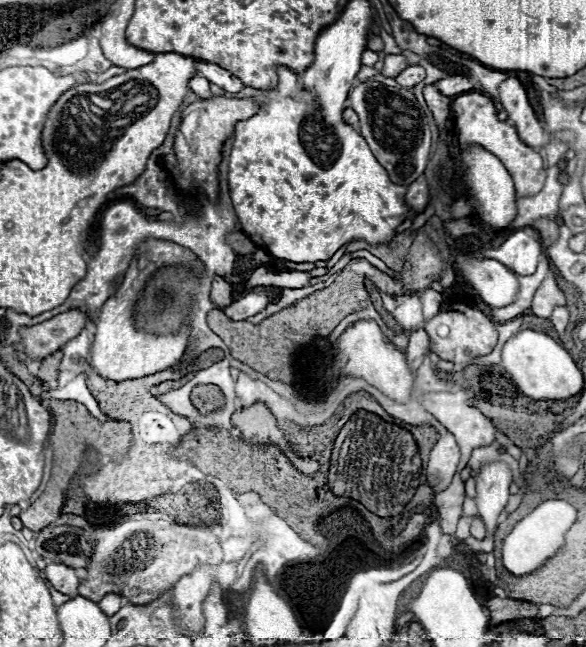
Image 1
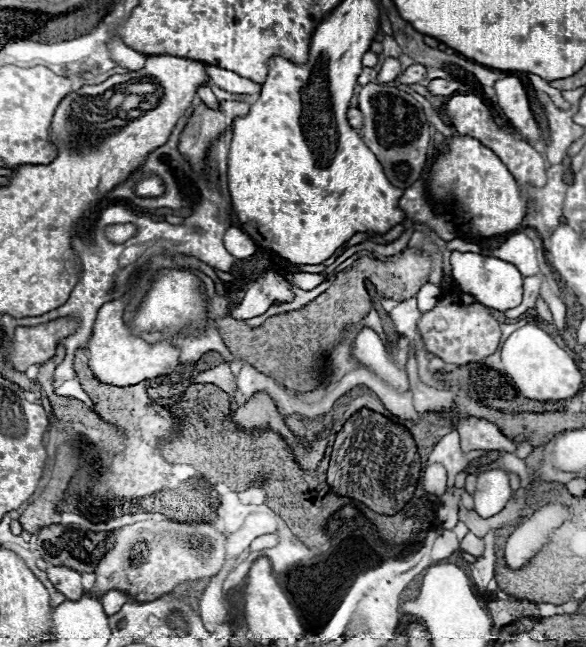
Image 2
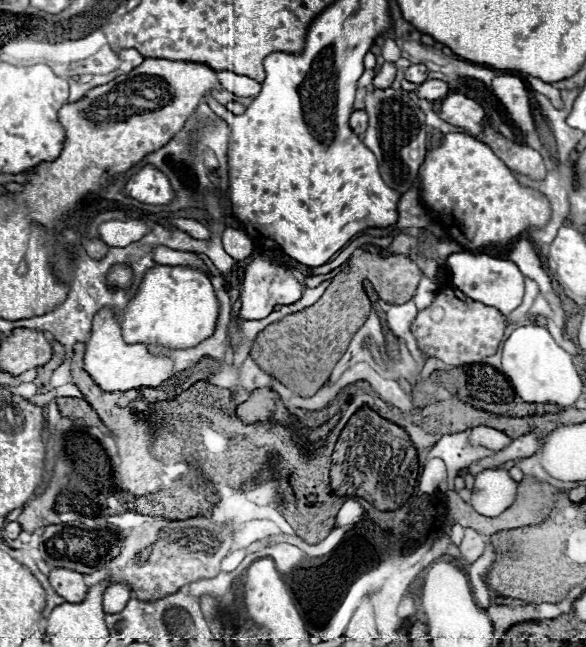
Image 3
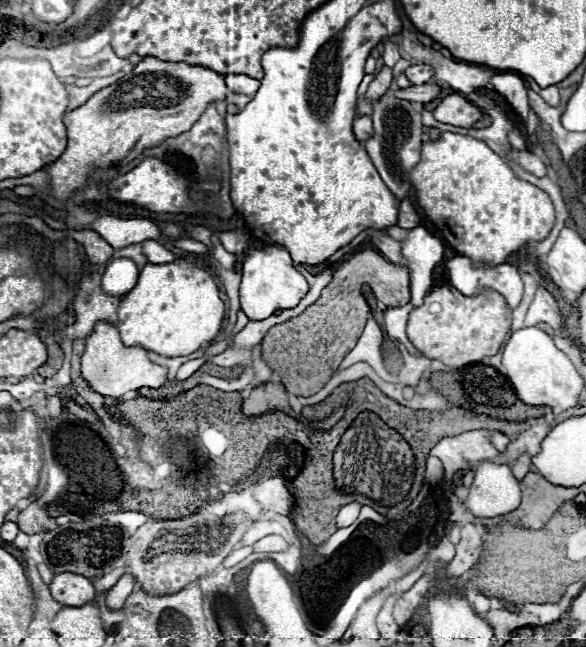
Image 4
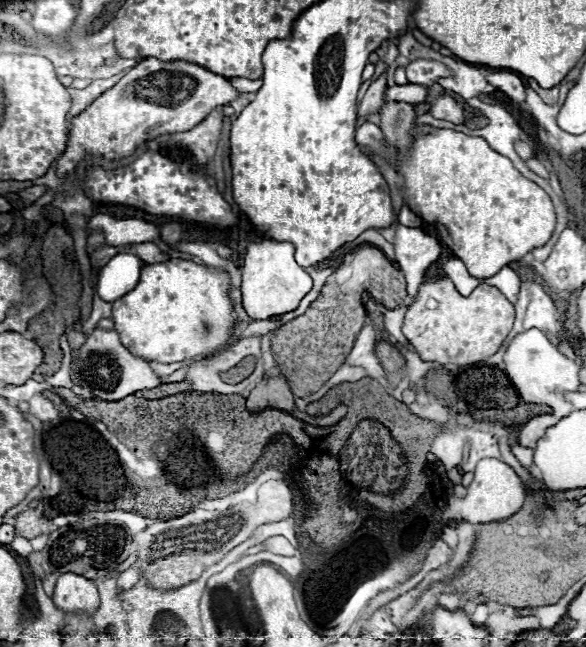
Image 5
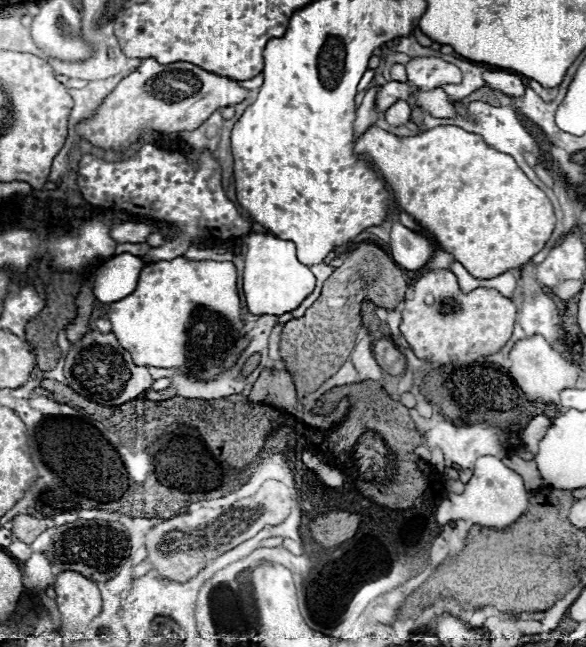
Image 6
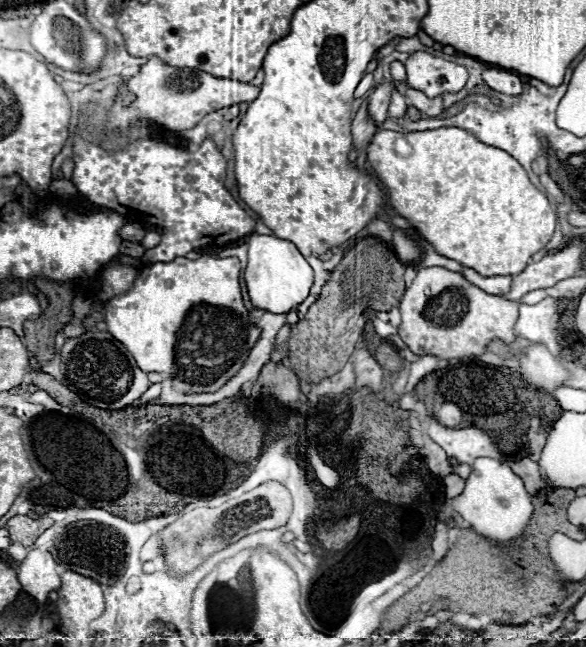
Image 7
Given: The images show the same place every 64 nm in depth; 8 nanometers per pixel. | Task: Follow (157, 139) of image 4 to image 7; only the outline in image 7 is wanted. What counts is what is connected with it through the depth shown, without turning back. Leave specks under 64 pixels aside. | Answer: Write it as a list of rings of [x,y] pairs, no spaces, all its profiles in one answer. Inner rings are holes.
[[[154,56],[142,66],[142,70],[134,78],[130,78],[126,82],[126,90],[132,92],[136,96],[136,100],[128,108],[124,108],[122,100],[116,98],[114,106],[108,114],[108,122],[104,124],[104,132],[126,130],[130,124],[140,122],[140,120],[156,122],[168,130],[186,130],[186,128],[192,128],[194,124],[198,124],[202,120],[202,116],[206,116],[210,112],[254,100],[254,96],[258,96],[258,92],[260,92],[260,86],[236,82],[236,80],[214,78],[200,70],[176,68]]]

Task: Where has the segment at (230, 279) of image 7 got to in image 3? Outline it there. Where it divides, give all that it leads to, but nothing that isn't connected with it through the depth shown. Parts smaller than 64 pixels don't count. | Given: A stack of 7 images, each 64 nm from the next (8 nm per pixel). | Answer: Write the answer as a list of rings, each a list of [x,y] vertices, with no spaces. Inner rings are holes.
[[[154,266],[144,274],[136,294],[126,304],[120,328],[128,344],[142,342],[166,350],[184,350],[198,346],[214,334],[218,312],[220,302],[202,270],[192,266]]]

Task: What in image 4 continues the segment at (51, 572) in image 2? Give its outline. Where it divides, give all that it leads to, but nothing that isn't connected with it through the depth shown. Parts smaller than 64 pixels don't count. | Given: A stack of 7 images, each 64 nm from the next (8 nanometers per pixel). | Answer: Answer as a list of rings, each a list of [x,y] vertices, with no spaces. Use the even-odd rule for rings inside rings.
[[[72,572],[56,574],[50,584],[50,592],[54,600],[60,602],[62,606],[70,604],[78,608],[78,604],[90,604],[90,600],[96,600],[94,584],[88,578],[72,574]]]

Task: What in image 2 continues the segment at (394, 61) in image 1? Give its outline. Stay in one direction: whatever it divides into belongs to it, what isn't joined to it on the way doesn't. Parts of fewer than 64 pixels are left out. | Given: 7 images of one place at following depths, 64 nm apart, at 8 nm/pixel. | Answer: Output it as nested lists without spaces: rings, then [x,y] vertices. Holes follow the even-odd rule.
[[[386,58],[386,62],[382,64],[382,70],[378,72],[376,82],[378,82],[378,84],[388,84],[388,82],[392,82],[398,74],[400,74],[400,62],[398,62],[396,58]]]

